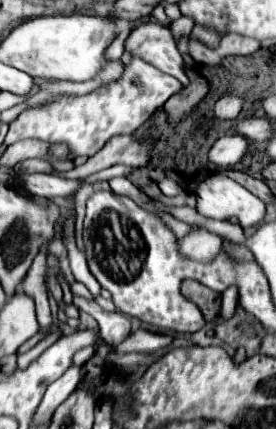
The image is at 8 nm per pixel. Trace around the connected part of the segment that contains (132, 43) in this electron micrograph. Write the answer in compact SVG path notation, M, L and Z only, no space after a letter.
M158 22L140 24L126 38L124 50L130 56L150 62L158 70L178 78L184 86L188 84L188 78L182 66L182 56L174 44L174 38L168 26L162 26Z

